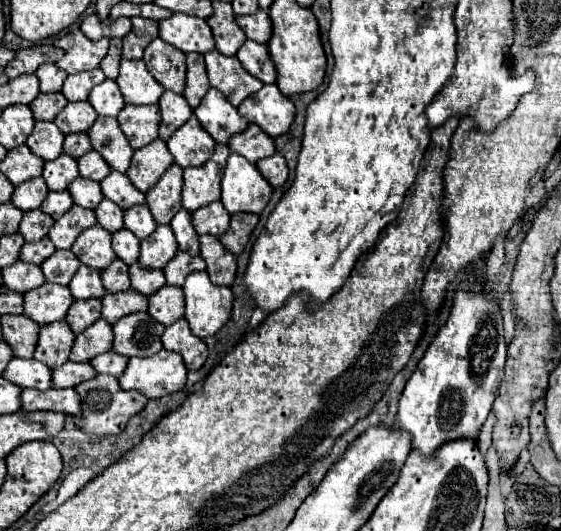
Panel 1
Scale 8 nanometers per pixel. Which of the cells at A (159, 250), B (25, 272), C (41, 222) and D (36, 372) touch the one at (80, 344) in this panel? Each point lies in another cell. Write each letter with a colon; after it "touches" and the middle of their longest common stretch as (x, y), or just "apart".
A: apart
B: apart
C: apart
D: apart

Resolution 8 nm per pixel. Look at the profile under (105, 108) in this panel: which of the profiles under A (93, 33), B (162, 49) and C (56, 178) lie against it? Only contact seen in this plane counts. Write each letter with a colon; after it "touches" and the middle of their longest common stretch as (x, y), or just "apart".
A: apart
B: apart
C: apart

